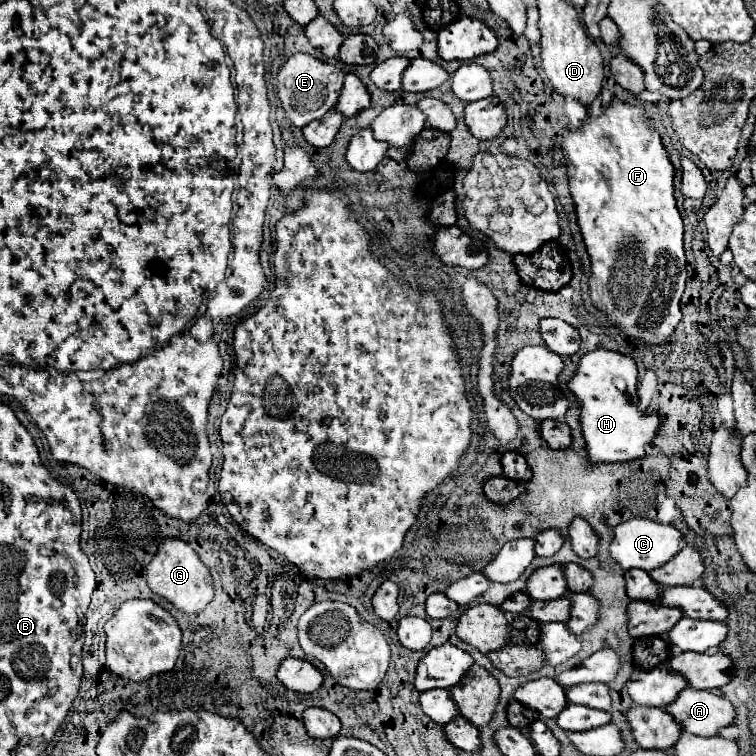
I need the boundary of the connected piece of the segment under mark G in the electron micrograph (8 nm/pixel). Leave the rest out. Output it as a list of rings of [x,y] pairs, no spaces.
[[[167,539],[159,545],[157,555],[147,565],[147,585],[155,595],[161,595],[183,613],[199,613],[213,599],[213,579],[197,553],[181,539]]]

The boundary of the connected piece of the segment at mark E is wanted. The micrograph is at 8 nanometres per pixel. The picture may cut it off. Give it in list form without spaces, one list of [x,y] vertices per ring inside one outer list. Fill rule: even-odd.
[[[295,53],[279,71],[275,85],[277,85],[277,97],[281,99],[281,107],[285,111],[287,121],[295,127],[305,127],[315,119],[321,119],[329,109],[335,107],[339,91],[343,87],[343,71],[335,65],[323,63],[311,55]]]

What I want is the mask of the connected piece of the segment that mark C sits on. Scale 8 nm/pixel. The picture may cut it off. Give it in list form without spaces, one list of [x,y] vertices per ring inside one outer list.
[[[633,517],[615,527],[613,541],[609,545],[609,557],[615,563],[619,563],[619,567],[623,567],[625,571],[627,569],[651,571],[673,559],[681,551],[681,547],[683,547],[683,535],[673,525],[663,525],[657,521]]]

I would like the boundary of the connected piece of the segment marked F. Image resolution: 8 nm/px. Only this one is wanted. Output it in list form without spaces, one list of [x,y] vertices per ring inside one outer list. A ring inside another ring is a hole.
[[[611,103],[601,117],[591,117],[579,131],[565,131],[563,155],[569,175],[569,193],[575,203],[577,225],[591,259],[589,297],[627,337],[659,345],[669,339],[681,321],[681,295],[687,269],[683,253],[683,221],[673,197],[675,169],[659,133],[645,117],[643,107]]]

